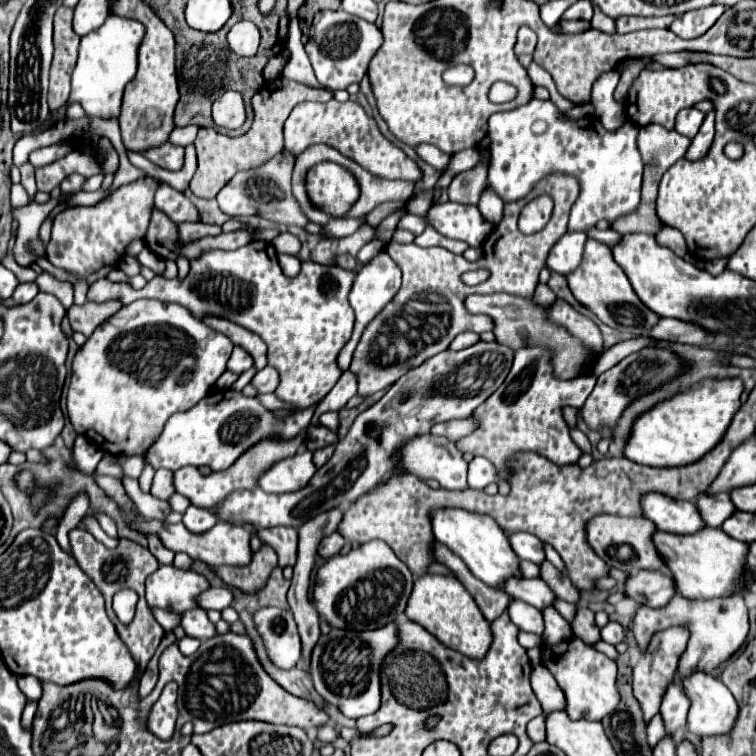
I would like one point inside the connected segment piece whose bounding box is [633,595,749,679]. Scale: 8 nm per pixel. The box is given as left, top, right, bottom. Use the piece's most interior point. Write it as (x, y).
(718, 627)

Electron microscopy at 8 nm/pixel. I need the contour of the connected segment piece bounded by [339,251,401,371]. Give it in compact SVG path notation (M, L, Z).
M381 251L379 255L375 255L367 265L363 265L357 271L357 277L355 277L351 293L349 293L349 305L355 311L355 329L353 329L351 339L347 341L347 345L343 347L343 351L339 353L339 369L341 371L349 369L351 355L353 355L353 351L355 351L355 347L359 343L359 337L361 337L363 329L367 327L367 323L393 299L393 295L399 291L399 287L401 287L401 269L399 269L399 265L385 251Z

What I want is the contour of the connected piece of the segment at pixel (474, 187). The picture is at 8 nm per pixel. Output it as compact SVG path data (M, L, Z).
M477 165L471 171L459 173L451 185L449 185L449 201L465 203L465 205L477 205L481 191L487 185L487 167Z

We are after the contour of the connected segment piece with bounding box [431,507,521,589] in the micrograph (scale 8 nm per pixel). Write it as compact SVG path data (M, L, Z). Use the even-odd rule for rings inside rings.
M451 507L431 511L431 525L433 525L433 537L437 537L439 543L445 543L451 551L455 551L455 555L459 555L467 563L471 573L489 587L499 589L509 577L521 577L519 557L515 555L515 551L511 551L507 535L495 523L495 519Z

